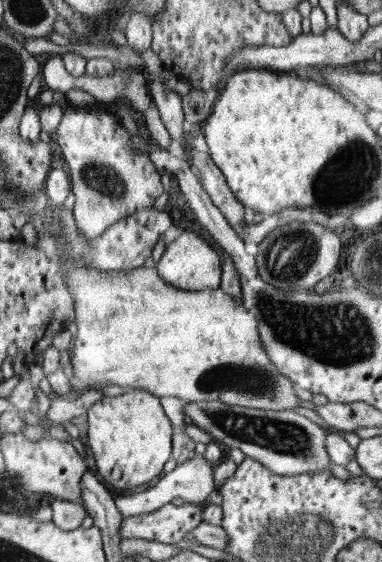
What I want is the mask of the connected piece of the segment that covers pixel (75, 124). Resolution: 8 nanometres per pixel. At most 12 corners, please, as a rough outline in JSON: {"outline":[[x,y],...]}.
{"outline":[[106,106],[64,112],[54,138],[76,227],[99,238],[152,208],[161,173]]}

